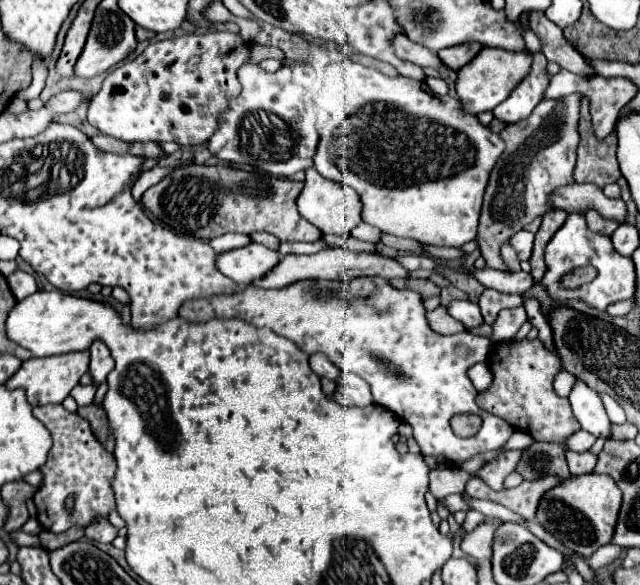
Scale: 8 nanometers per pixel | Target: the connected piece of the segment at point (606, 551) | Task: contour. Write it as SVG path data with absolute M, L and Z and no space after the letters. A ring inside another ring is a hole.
M614 544L599 547L590 558L586 559L592 569L599 569L609 565L622 555L623 549Z

